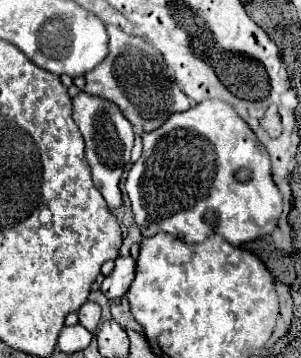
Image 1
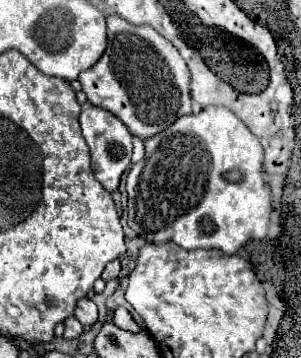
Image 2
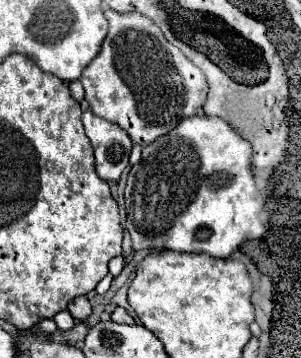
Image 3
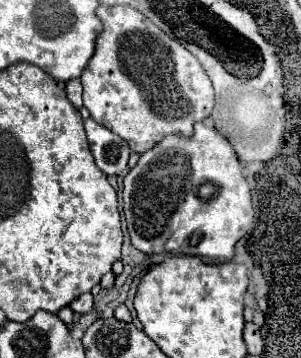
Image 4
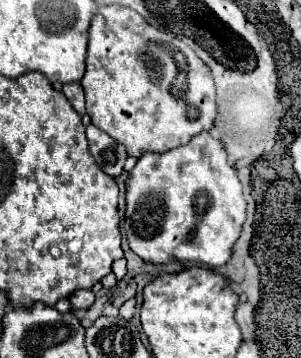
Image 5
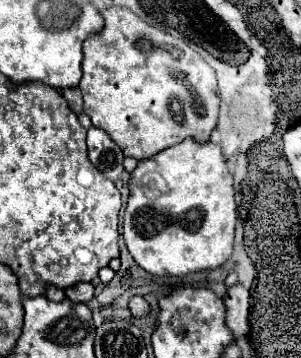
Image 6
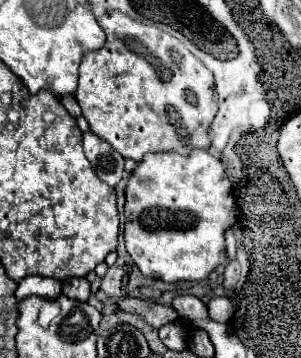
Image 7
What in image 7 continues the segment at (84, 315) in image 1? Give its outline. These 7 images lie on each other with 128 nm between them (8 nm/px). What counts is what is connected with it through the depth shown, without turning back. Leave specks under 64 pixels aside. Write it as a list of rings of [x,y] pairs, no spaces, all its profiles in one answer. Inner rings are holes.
[[[72,278],[62,282],[62,294],[72,300],[86,302],[90,296],[90,282],[86,278]]]

